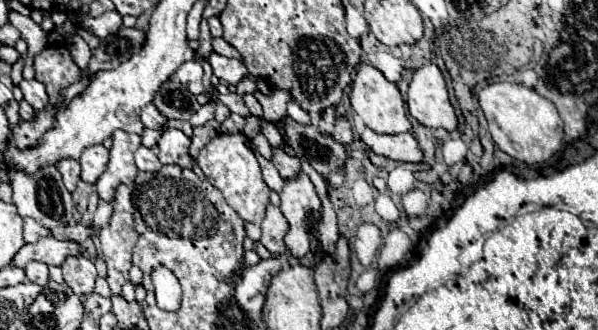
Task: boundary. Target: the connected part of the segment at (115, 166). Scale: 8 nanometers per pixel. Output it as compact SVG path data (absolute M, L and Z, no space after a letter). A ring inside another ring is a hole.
M116 131L112 135L114 145L110 149L110 161L106 171L96 181L96 191L102 201L110 201L118 189L118 185L134 183L138 173L134 165L134 151L140 147L140 137L126 131Z

